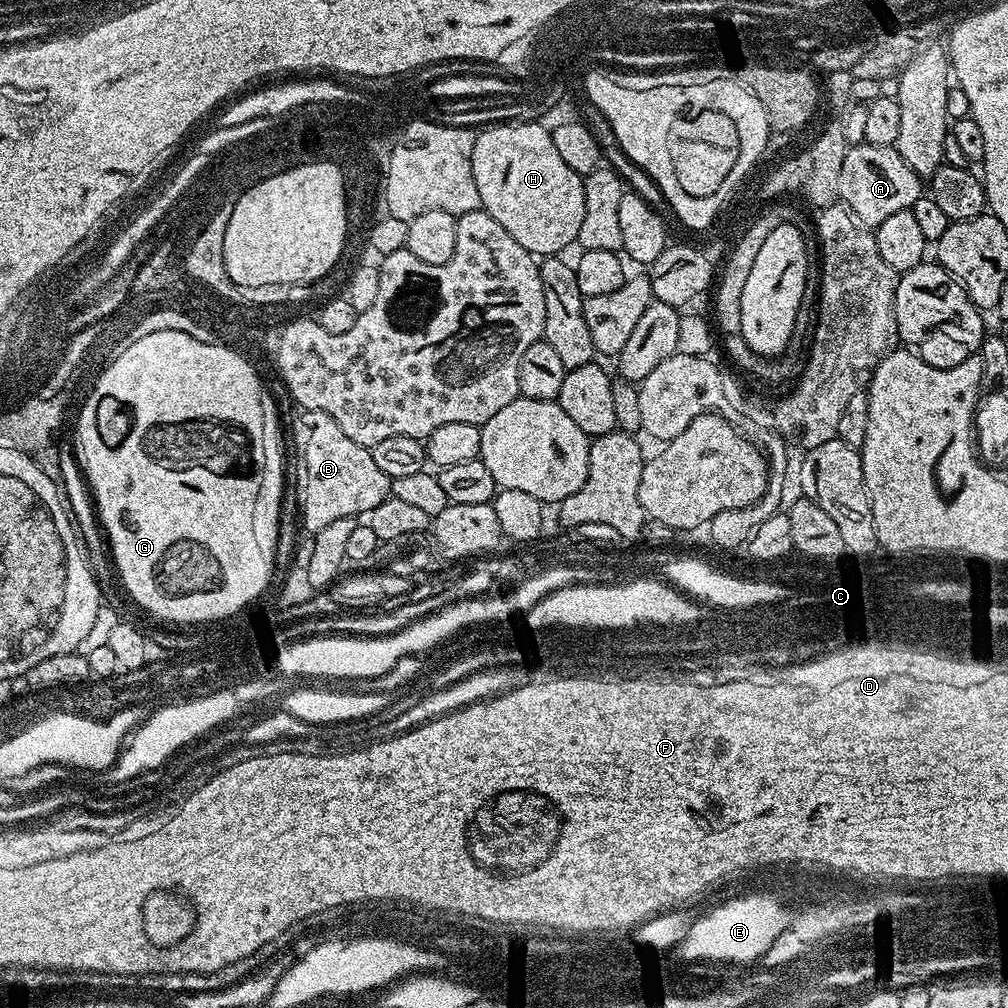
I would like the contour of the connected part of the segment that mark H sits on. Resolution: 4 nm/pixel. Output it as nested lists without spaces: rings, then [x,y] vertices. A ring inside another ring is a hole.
[[[540,122],[504,123],[508,124],[496,124],[493,128],[486,129],[485,132],[482,132],[482,130],[476,132],[476,141],[472,151],[472,169],[474,170],[474,186],[478,186],[478,194],[480,195],[480,208],[490,213],[494,218],[494,222],[500,223],[514,237],[514,242],[518,242],[518,246],[522,246],[533,256],[543,258],[563,253],[563,248],[568,248],[571,244],[575,245],[577,243],[578,230],[582,230],[582,218],[586,210],[583,179],[577,172],[570,170],[570,166],[566,166],[566,162],[562,162],[562,158],[558,155],[558,150],[552,141],[551,131],[547,127],[544,129]]]

